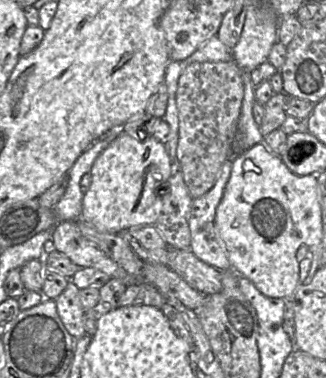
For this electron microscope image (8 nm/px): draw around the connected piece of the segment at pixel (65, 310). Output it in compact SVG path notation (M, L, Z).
M69 280L66 289L54 300L65 328L76 340L87 334L85 310L79 298L80 289Z

